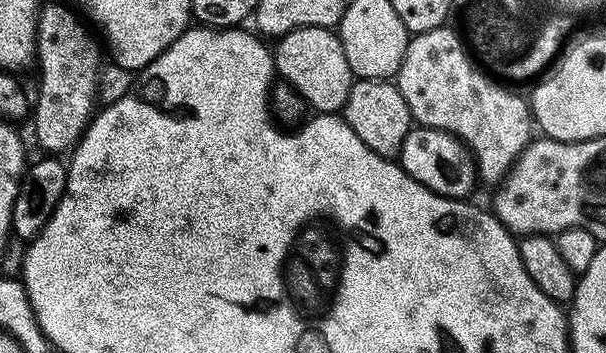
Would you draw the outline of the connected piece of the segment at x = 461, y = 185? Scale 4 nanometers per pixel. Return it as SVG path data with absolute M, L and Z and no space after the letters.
M411 127L396 160L409 176L416 178L416 182L420 182L420 186L428 186L428 190L453 200L469 197L474 184L479 183L478 166L474 163L474 156L470 153L470 149L458 136L444 130Z

